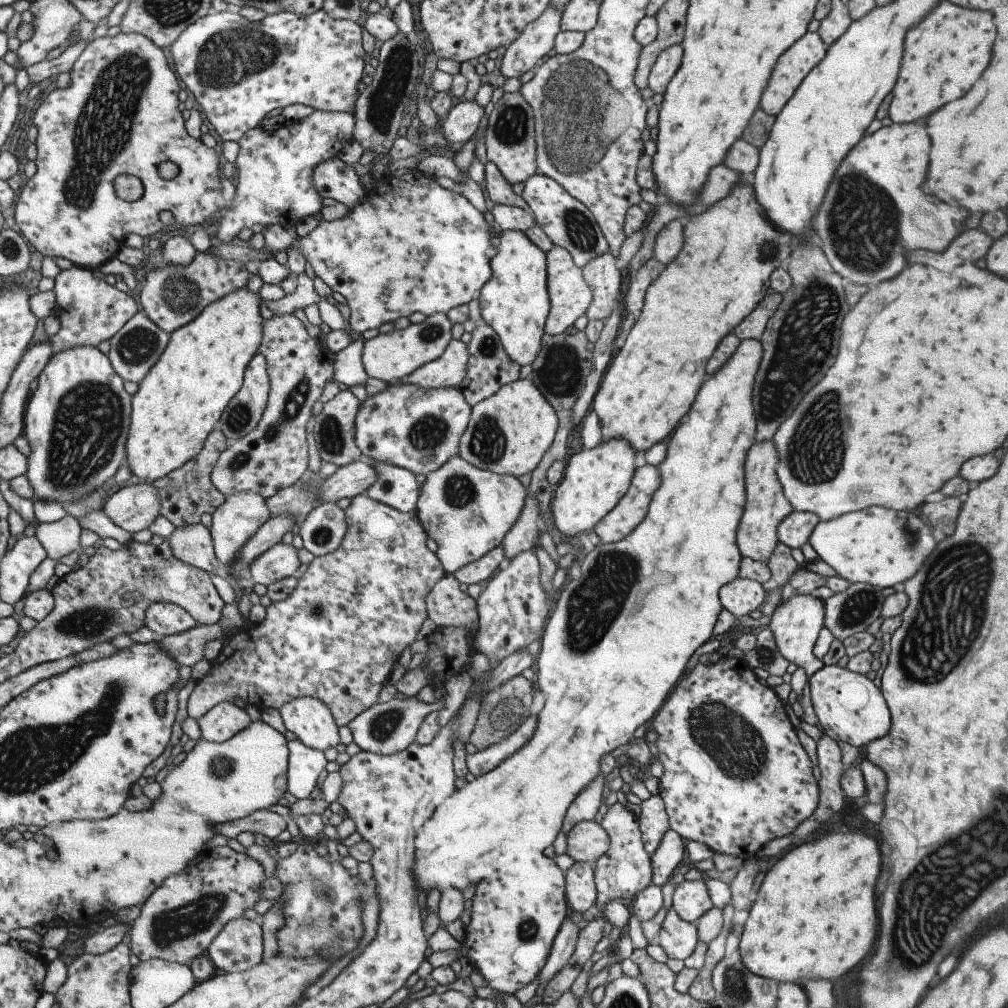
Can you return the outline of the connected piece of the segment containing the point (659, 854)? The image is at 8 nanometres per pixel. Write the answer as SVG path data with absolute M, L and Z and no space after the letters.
M669 828L664 833L656 852L651 854L652 884L663 887L671 880L684 856L684 844L684 839L674 830Z

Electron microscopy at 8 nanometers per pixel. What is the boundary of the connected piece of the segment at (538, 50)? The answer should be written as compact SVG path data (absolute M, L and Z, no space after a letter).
M552 6L533 20L511 42L503 55L501 73L506 78L522 78L532 70L550 50L552 50L556 35L561 30L563 11Z

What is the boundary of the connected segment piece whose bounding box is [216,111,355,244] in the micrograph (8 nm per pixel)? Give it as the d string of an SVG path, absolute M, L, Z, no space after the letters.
M314 111L308 117L294 122L286 122L282 128L268 133L258 125L250 129L239 140L240 150L236 157L236 172L238 186L232 202L228 202L227 211L221 214L222 218L216 230L218 240L228 244L236 238L242 228L252 228L254 224L260 226L282 225L291 227L306 216L321 212L323 198L315 190L312 183L312 170L322 161L338 156L339 152L353 140L355 118L352 112L344 111Z

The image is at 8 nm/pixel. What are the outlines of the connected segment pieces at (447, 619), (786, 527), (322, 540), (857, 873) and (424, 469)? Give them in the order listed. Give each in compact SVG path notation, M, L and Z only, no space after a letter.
M445 574L425 601L427 616L438 629L460 627L472 636L478 630L477 602L460 589L460 583L453 574Z
M792 511L778 525L779 542L783 542L789 549L801 548L809 542L814 527L820 522L818 516L810 511Z
M322 502L305 516L299 535L303 538L303 547L319 557L335 551L346 531L345 510L337 503Z
M826 832L820 834L820 838L810 840L792 848L785 856L782 856L777 862L774 862L765 877L763 878L761 887L754 895L754 901L749 908L749 917L740 933L739 951L741 961L751 973L758 976L775 980L780 983L798 982L798 980L806 980L810 976L810 980L832 980L838 978L842 974L846 974L848 970L852 970L858 962L862 962L866 958L866 954L872 950L874 940L876 940L876 932L878 932L878 914L876 914L876 900L874 900L874 886L880 874L880 850L878 850L878 842L862 832Z
M392 382L375 395L368 395L355 416L355 443L366 460L388 463L426 476L459 454L459 442L471 417L471 406L457 387L424 388L420 385Z

